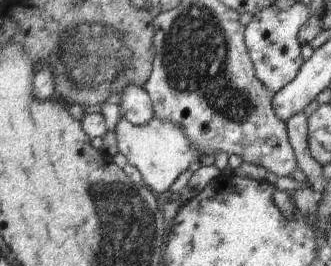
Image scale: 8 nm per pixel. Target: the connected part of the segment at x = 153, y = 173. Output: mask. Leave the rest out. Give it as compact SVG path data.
M154 116L146 125L137 126L122 118L113 131L116 133L118 151L126 157L128 164L138 169L145 184L156 195L169 194L168 189L184 171L206 162L200 151L188 143L180 125L172 121L162 121Z

